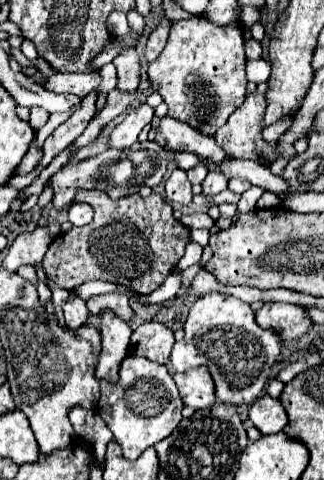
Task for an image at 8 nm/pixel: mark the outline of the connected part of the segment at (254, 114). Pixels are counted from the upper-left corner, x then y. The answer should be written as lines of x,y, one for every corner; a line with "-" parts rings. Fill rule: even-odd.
247,93
241,107
237,107
229,121
215,131
213,139
221,149
233,157
261,161
269,165
275,155
275,145
267,145
261,137
261,113
265,113
265,95

